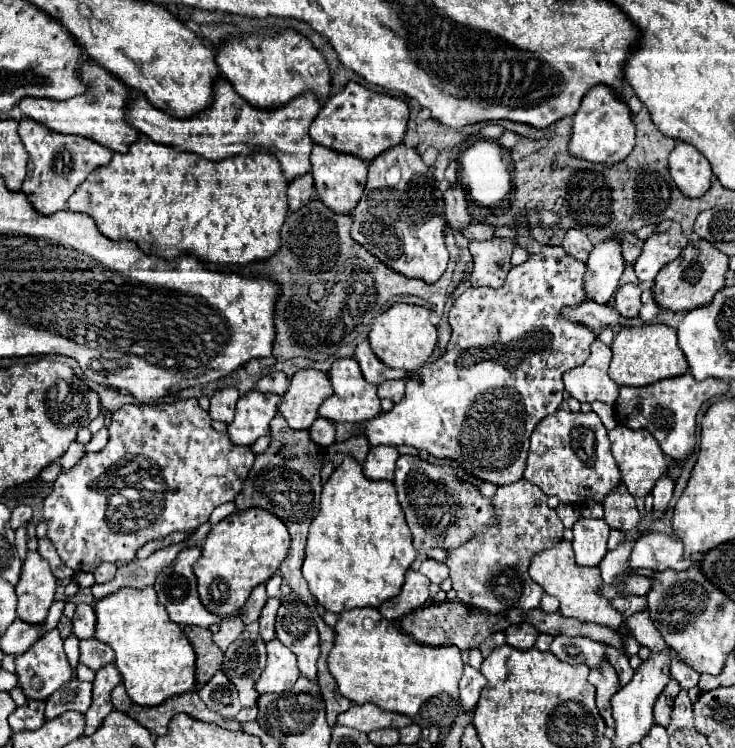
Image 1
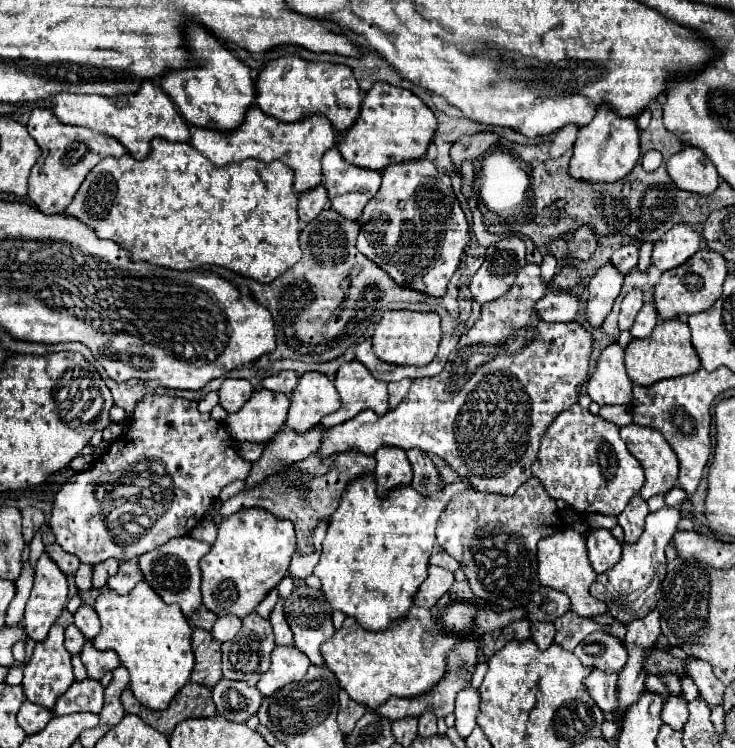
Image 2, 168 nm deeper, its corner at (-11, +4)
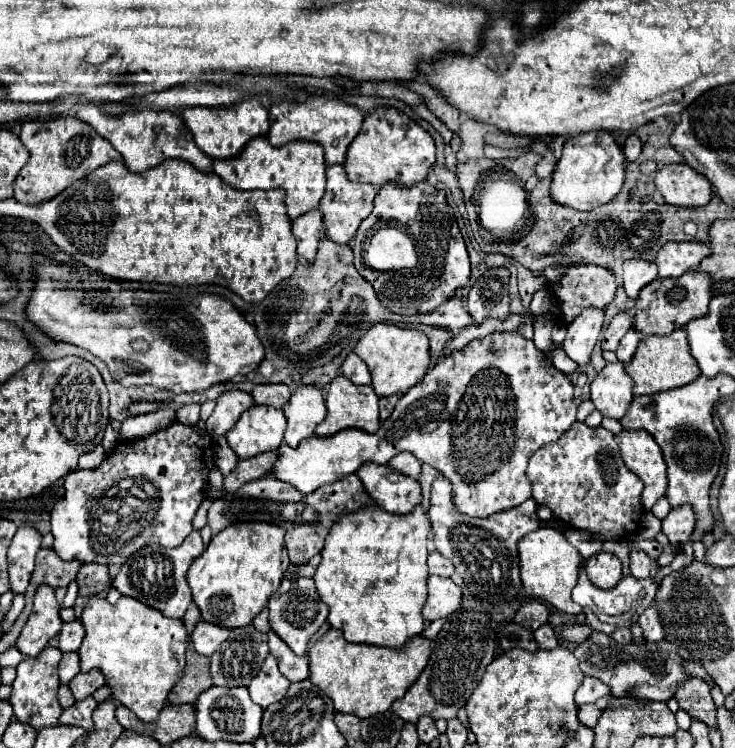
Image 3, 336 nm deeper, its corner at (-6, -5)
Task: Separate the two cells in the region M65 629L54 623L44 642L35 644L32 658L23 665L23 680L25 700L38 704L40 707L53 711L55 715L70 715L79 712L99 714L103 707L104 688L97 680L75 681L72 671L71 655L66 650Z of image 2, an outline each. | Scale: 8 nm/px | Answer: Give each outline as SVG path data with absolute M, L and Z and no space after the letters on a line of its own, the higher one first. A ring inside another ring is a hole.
M54 623L46 640L35 644L30 662L22 666L23 680L21 685L24 689L25 700L47 708L49 711L53 711L60 696L67 692L68 687L75 681L71 655L66 650L64 642L65 629L60 624Z
M97 680L73 681L68 691L58 699L53 709L55 715L70 715L79 712L99 714L103 707L104 688Z

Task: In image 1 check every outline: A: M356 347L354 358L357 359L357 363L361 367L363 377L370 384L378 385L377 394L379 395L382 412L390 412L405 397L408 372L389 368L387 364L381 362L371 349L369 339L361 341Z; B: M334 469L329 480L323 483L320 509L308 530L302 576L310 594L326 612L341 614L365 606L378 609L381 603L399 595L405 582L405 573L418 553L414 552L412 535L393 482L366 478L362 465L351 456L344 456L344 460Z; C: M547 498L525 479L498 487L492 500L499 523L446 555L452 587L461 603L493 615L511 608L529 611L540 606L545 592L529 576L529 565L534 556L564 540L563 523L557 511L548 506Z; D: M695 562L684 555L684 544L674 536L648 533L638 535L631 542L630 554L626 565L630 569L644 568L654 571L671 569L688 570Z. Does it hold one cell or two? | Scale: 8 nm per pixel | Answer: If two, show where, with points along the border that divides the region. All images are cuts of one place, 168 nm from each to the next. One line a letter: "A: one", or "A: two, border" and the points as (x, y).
A: two, border (405, 379), (402, 377), (389, 378), (378, 385)
B: one
C: one
D: one

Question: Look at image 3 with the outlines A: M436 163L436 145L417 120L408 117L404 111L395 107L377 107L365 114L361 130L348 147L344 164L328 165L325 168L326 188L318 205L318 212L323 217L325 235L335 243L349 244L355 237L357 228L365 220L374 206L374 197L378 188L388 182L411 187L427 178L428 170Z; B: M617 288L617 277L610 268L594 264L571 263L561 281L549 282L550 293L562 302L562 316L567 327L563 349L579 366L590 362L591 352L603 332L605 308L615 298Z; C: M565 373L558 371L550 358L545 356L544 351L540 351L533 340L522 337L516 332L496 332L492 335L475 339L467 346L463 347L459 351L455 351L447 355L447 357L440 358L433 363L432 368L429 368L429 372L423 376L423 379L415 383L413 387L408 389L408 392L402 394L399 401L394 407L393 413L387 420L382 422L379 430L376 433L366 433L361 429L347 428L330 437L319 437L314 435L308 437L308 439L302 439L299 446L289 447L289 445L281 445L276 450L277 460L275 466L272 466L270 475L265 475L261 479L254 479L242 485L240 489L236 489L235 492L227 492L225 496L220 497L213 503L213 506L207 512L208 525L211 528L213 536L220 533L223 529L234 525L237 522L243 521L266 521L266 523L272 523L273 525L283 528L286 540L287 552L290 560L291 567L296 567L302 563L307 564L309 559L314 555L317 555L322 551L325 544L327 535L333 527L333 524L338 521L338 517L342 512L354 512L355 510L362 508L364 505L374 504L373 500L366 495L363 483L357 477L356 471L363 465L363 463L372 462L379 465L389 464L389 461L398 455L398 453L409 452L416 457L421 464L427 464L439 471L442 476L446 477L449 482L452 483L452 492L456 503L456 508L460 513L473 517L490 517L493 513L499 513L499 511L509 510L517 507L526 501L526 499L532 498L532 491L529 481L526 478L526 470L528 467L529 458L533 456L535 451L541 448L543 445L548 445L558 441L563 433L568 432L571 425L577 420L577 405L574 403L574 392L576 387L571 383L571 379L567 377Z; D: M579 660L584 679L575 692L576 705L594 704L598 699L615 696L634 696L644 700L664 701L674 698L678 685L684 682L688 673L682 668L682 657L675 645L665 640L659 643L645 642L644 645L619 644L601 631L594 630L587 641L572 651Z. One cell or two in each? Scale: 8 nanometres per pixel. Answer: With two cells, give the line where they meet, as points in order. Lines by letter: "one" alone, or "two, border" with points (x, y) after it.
A: two, border (343, 164), (345, 173), (351, 180), (354, 182), (370, 183), (377, 188)
B: two, border (604, 308), (583, 308), (566, 324)
C: two, border (355, 473), (342, 475), (337, 480), (323, 484), (306, 494), (285, 480), (270, 475)
D: two, border (584, 676), (598, 678), (610, 689), (611, 693)

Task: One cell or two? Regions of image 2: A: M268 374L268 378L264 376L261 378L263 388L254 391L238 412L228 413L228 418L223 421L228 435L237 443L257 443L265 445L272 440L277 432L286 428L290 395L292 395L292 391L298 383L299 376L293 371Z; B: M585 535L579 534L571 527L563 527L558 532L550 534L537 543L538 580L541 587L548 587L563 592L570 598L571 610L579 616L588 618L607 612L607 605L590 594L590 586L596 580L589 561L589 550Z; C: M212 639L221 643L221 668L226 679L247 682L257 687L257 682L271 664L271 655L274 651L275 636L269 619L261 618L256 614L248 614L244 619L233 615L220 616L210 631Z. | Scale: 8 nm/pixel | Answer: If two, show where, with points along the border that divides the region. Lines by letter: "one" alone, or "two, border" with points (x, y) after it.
A: two, border (263, 388), (274, 391), (278, 390), (289, 396)
B: one
C: two, border (242, 619), (238, 631), (230, 640), (228, 639), (221, 643)

